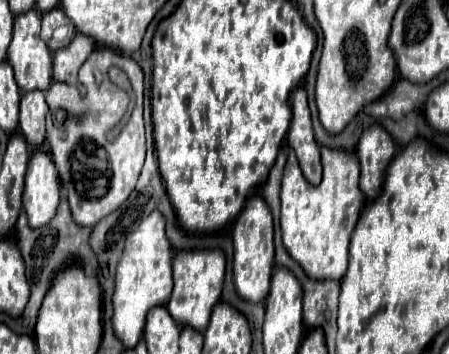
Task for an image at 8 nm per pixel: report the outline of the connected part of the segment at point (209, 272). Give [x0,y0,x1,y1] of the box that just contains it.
[166,250,224,332]

